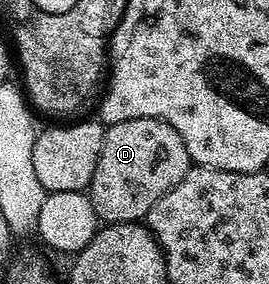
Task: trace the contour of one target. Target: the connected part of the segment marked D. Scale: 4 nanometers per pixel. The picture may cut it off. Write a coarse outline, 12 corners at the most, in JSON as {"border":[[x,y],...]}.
{"border":[[158,118],[105,126],[87,191],[102,223],[141,222],[190,170]]}

